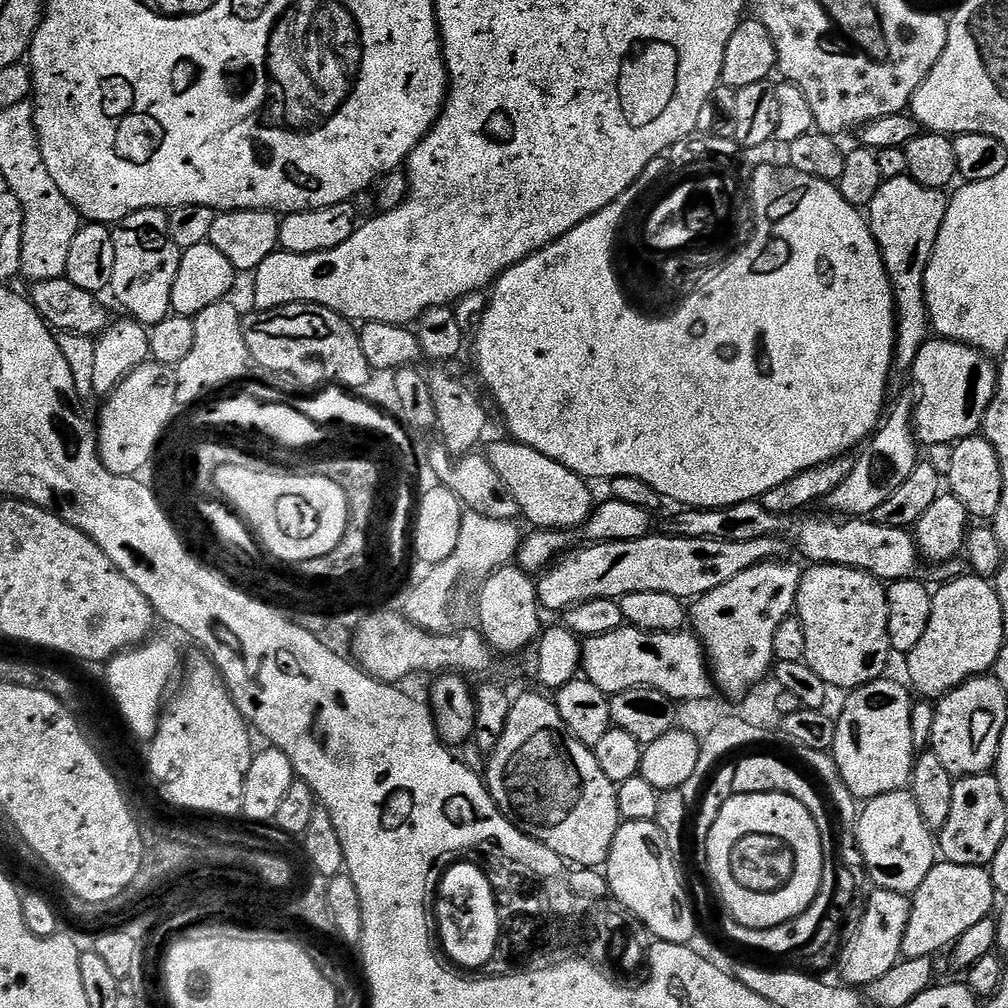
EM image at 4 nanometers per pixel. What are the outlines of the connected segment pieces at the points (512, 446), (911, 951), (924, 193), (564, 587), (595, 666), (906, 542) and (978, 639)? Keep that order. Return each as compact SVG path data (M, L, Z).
M511 438L503 439L490 445L486 455L501 475L502 482L510 486L510 494L514 494L514 502L520 507L520 516L528 519L536 530L573 530L583 526L594 507L589 481L562 466L562 462L538 454L538 450L530 446L517 444Z
M937 862L930 874L918 886L916 892L911 893L912 909L910 922L906 922L906 938L902 938L902 953L907 959L935 957L936 952L951 949L970 930L970 926L978 926L978 922L989 919L998 904L998 897L994 890L994 882L990 878L987 867L958 866L947 862Z
M907 175L885 180L866 209L866 219L878 242L896 303L894 364L897 369L911 369L914 358L918 358L918 350L922 350L925 340L930 336L928 307L924 301L924 279L938 230L942 230L942 222L946 218L949 199L947 191L922 186Z
M649 534L630 542L592 542L584 547L588 548L573 547L565 552L539 577L541 609L563 614L587 600L619 600L626 594L646 594L646 590L674 594L674 598L692 602L718 586L726 586L742 570L775 561L784 552L784 544L776 536L754 538L751 542L722 542Z
M625 626L610 634L589 636L583 641L582 676L609 698L631 688L653 688L674 702L710 699L714 681L704 654L704 645L691 631L647 632Z
M804 514L791 521L792 540L797 550L812 564L846 566L868 572L881 582L913 579L922 565L916 541L909 529L878 524L871 518L849 518L839 514L808 515L812 514Z
M965 574L945 581L937 588L933 593L926 631L905 659L913 691L928 700L939 699L973 676L991 671L1006 644L1001 600L991 581L975 574Z

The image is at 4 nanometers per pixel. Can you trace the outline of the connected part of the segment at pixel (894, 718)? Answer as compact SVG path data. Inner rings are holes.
M881 678L861 688L853 688L844 700L844 709L835 717L836 733L831 755L836 760L842 780L849 787L850 794L857 801L867 802L882 794L898 792L909 787L912 778L912 765L918 755L914 748L911 733L911 710L914 696L907 687L903 688L896 680Z

